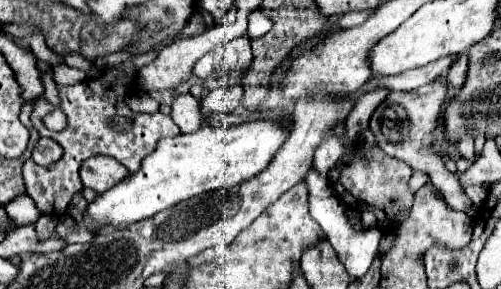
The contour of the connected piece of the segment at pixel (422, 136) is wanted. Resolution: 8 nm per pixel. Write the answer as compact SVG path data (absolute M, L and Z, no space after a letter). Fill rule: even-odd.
M442 81L424 85L414 91L398 91L390 93L390 97L378 107L370 119L370 131L376 137L378 147L396 159L406 161L414 171L424 171L430 175L430 183L438 187L438 191L444 195L446 203L452 209L466 211L472 206L472 201L466 197L464 189L460 187L460 181L456 175L452 175L444 163L438 151L430 147L430 137L438 125L438 117L442 113L442 107L446 103L446 85Z

